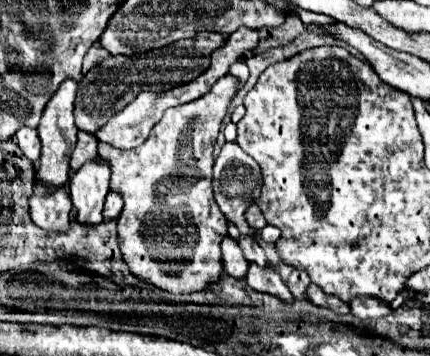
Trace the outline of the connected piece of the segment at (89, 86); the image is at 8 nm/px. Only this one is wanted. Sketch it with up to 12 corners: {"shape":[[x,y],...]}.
{"shape":[[225,36],[101,58],[79,82],[71,168],[141,90],[195,80]]}

